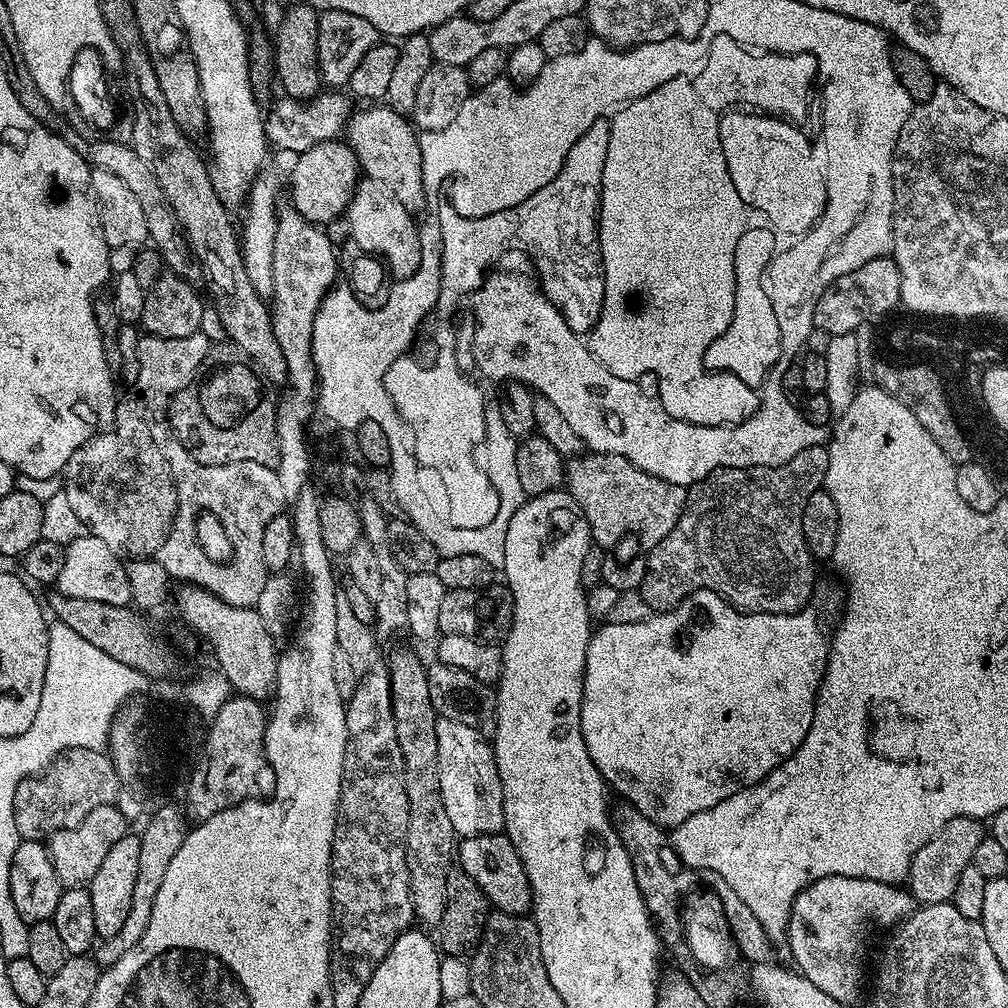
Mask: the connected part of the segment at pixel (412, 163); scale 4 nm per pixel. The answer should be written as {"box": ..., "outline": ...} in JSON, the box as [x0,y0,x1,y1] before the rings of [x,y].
{"box":[346,107,426,213],"outline":[[[364,107],[366,108],[361,112],[360,109],[353,111],[348,118],[346,129],[346,143],[354,150],[363,175],[390,190],[390,194],[394,194],[394,198],[398,198],[398,202],[402,202],[402,206],[406,206],[408,212],[415,213],[416,208],[423,209],[426,197],[422,182],[422,154],[417,129],[392,108]]]}

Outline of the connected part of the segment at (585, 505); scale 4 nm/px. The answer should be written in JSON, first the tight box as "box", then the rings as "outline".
{"box":[566,450,688,550],"outline":[[[591,450],[567,461],[566,488],[584,511],[588,529],[592,532],[592,544],[605,550],[612,550],[623,536],[628,535],[637,536],[644,550],[652,549],[666,538],[666,534],[670,534],[670,530],[674,530],[688,497],[683,484],[671,484],[654,474],[646,474],[646,470],[634,466],[634,462],[625,456]]]}

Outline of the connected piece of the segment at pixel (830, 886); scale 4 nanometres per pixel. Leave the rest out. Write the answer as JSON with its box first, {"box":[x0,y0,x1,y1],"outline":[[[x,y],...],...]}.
{"box":[786,876,914,1006],"outline":[[[827,876],[803,888],[792,905],[786,945],[796,959],[795,967],[801,976],[814,982],[818,990],[830,994],[830,998],[852,1006],[864,984],[864,943],[872,932],[897,927],[913,911],[914,901],[907,887],[897,886],[887,879]]]}

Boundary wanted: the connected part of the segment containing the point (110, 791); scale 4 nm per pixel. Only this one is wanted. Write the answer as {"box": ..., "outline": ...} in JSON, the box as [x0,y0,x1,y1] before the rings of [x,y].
{"box":[14,748,122,841],"outline":[[[69,748],[67,752],[61,752],[39,776],[20,783],[14,794],[14,826],[18,826],[21,840],[47,841],[48,837],[58,830],[78,826],[86,818],[86,814],[90,814],[90,810],[98,810],[98,806],[116,804],[122,795],[120,787],[122,781],[107,751],[98,748]]]}

